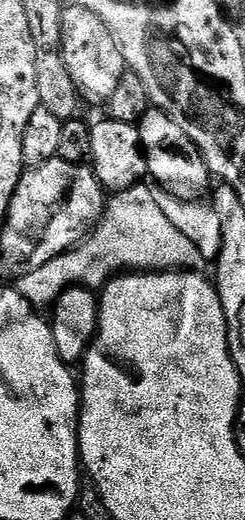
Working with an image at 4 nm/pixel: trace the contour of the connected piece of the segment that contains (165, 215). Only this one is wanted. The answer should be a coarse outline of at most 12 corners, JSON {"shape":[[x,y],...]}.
{"shape":[[117,193],[93,234],[21,277],[31,305],[119,274],[201,269],[171,193]]}

